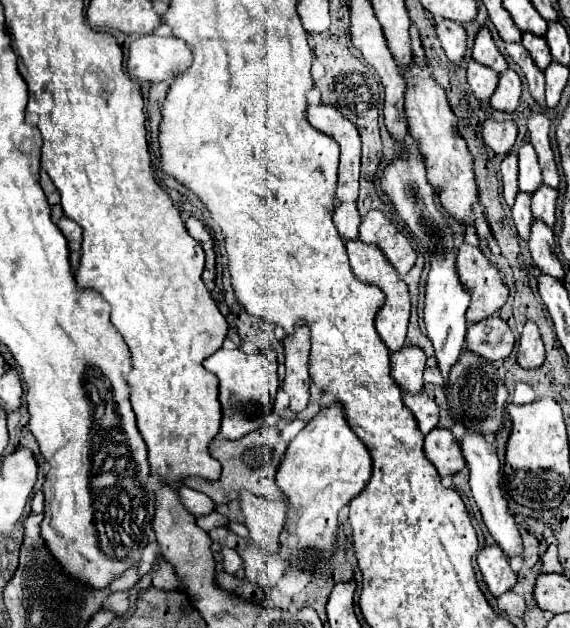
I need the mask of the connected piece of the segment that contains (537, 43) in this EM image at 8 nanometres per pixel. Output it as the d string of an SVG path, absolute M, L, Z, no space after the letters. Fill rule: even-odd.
M525 32L521 42L523 42L523 46L531 52L535 64L537 64L541 70L545 70L545 68L549 66L549 62L551 62L551 54L549 54L549 46L547 46L545 38L543 38L543 36L533 36L533 34Z

